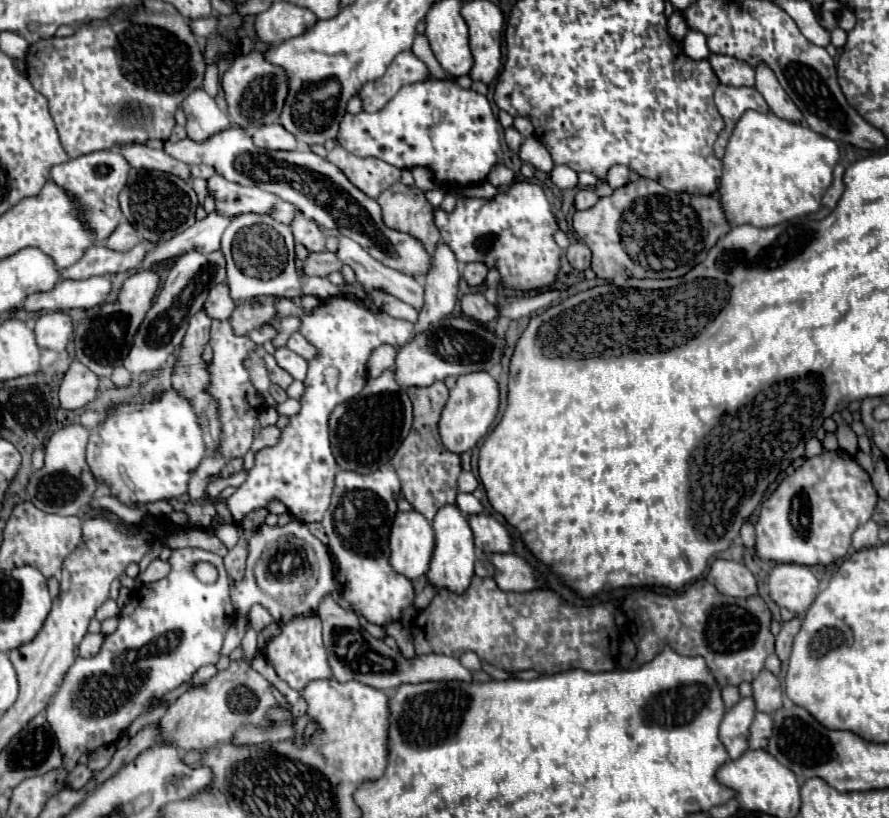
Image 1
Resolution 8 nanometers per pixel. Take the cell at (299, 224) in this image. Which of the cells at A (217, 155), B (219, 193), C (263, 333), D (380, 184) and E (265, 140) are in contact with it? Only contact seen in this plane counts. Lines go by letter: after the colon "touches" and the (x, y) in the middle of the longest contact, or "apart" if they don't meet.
A: touches (309, 218)
B: touches (295, 218)
C: apart
D: apart
E: apart

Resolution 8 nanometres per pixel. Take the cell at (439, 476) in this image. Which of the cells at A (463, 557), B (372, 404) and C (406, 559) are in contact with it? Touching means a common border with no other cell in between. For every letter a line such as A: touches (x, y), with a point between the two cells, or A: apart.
A: touches (440, 508)
B: touches (411, 423)
C: touches (422, 515)

